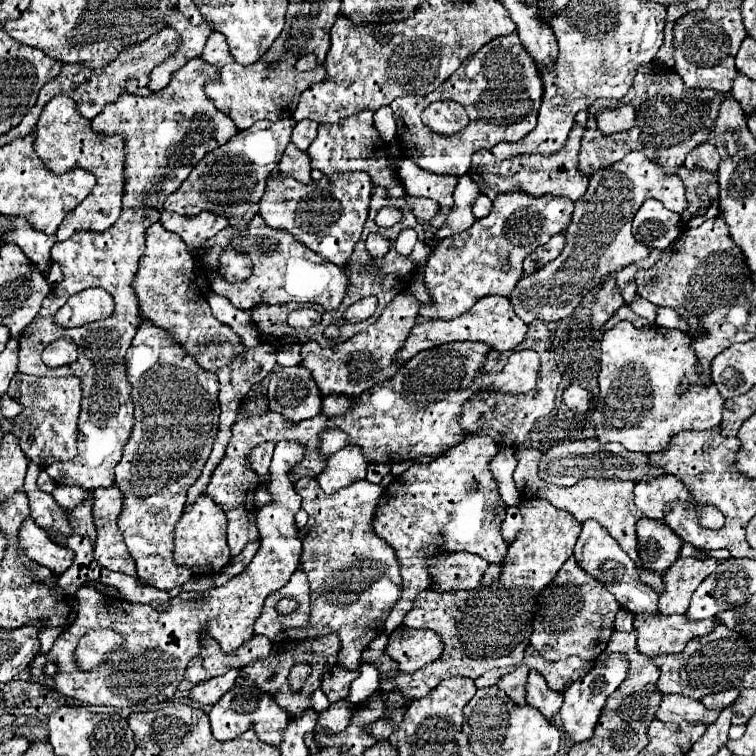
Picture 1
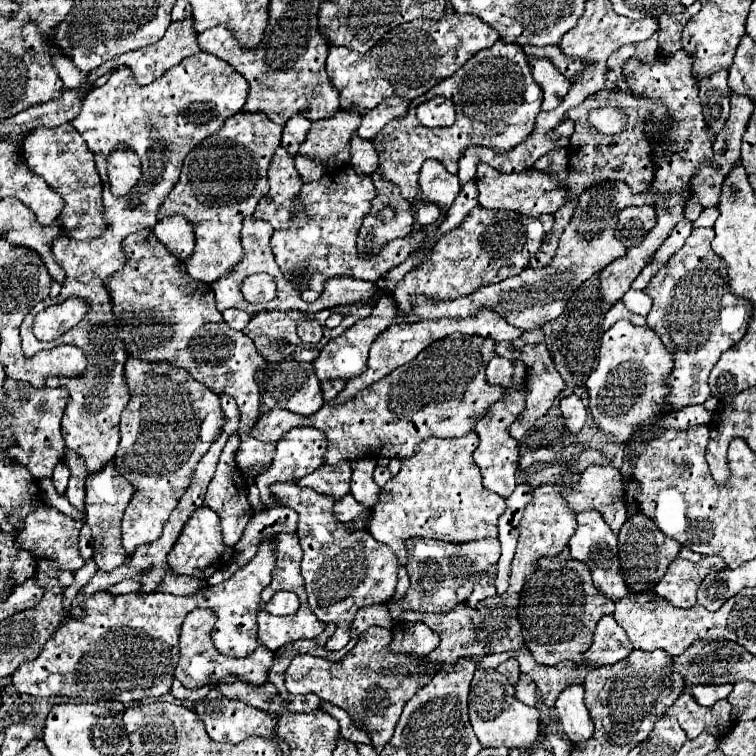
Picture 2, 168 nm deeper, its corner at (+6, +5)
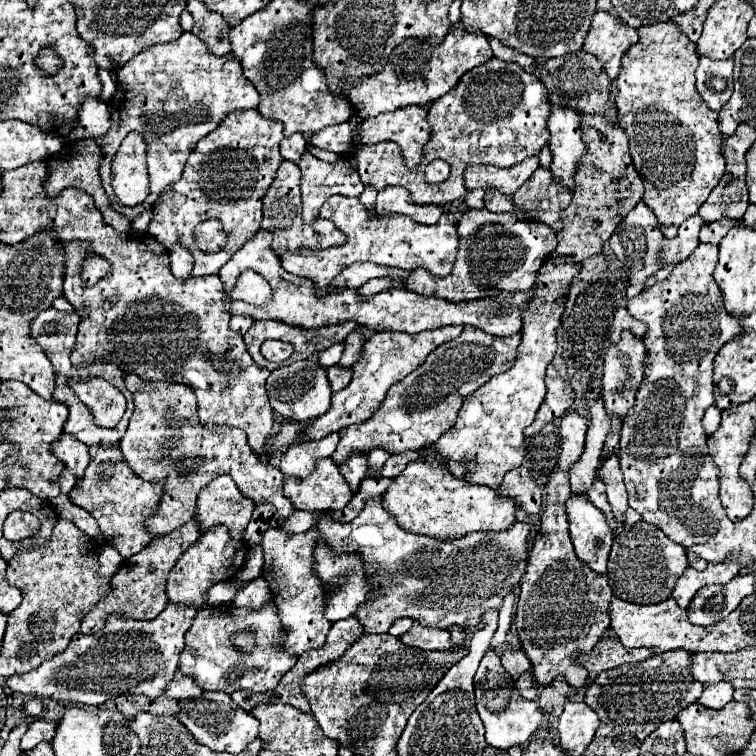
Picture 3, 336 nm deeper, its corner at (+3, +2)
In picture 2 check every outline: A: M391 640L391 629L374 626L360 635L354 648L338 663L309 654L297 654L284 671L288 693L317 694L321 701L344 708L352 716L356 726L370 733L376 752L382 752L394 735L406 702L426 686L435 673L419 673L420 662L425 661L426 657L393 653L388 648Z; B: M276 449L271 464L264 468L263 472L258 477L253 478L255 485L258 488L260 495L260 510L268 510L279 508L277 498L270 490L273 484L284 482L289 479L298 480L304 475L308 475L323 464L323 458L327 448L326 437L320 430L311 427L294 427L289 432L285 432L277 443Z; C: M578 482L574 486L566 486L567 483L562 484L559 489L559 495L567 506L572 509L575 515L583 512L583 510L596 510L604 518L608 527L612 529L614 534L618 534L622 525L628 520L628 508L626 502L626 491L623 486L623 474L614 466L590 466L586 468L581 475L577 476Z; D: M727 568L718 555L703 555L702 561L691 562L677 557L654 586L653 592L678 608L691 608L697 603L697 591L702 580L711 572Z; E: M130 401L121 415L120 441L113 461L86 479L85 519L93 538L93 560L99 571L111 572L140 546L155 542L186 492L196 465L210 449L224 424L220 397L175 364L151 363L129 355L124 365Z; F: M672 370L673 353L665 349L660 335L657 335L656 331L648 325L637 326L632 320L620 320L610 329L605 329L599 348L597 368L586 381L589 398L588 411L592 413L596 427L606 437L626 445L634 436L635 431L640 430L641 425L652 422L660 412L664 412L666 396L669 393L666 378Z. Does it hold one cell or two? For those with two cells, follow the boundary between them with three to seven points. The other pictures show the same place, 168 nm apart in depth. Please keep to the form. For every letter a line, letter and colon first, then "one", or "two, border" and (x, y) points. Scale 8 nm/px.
A: one
B: one
C: one
D: one
E: two, border (113, 461), (115, 469), (132, 487), (132, 495), (120, 521), (120, 543), (126, 555)
F: one

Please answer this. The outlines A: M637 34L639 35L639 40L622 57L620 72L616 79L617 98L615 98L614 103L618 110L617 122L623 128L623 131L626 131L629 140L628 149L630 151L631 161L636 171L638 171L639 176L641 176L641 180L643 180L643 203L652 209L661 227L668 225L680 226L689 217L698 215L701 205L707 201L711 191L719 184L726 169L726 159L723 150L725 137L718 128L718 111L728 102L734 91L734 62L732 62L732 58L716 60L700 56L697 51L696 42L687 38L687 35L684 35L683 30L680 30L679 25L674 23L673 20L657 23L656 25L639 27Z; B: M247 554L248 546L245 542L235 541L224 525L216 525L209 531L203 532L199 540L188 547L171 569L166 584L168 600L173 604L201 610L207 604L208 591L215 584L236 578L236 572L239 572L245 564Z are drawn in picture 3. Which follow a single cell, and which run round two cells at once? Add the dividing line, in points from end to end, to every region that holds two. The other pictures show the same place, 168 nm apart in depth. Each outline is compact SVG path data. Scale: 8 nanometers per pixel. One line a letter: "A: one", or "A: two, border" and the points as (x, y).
A: two, border (699, 55), (695, 70), (695, 87), (700, 97), (717, 112)
B: one

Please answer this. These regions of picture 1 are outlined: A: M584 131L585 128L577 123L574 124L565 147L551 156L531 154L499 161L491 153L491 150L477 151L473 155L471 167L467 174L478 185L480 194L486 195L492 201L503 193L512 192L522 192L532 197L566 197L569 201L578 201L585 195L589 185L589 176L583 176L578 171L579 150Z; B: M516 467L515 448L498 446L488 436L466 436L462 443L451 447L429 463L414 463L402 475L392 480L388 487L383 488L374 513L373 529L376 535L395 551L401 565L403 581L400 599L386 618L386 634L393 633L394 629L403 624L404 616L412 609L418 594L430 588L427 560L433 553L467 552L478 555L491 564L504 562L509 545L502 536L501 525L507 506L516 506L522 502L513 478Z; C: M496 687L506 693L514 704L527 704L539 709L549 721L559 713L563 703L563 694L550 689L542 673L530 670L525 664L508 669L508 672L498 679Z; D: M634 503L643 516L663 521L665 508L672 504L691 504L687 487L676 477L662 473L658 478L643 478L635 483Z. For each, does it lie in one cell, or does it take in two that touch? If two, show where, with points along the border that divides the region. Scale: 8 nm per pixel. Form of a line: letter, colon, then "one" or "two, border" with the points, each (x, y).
A: one
B: two, border (498, 446), (490, 458), (488, 467), (499, 492), (499, 497), (507, 505)
C: two, border (530, 670), (525, 684), (526, 703)
D: one

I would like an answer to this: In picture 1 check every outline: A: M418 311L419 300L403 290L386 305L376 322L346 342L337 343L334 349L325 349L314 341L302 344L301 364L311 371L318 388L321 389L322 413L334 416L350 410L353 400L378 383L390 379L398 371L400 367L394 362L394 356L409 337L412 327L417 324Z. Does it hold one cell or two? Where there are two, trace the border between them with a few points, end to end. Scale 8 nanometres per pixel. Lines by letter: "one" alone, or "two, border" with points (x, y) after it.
A: two, border (323, 396), (331, 393), (344, 393), (352, 400)

